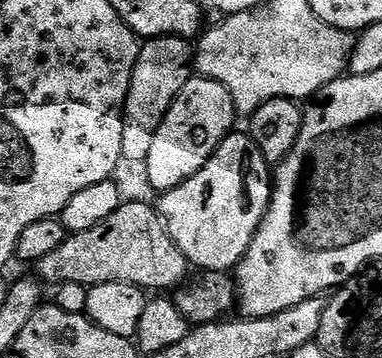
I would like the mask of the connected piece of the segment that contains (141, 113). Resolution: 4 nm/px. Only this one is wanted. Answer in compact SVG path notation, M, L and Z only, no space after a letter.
M162 35L160 39L148 39L140 46L139 60L133 69L129 85L129 97L123 110L121 149L129 164L146 164L149 149L161 129L161 121L169 113L173 101L185 89L185 81L193 78L193 43L176 35Z

